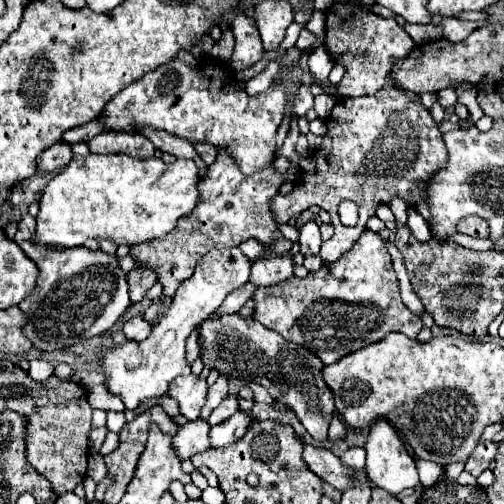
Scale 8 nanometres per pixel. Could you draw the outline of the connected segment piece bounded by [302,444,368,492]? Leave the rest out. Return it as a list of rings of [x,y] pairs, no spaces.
[[[304,444],[302,456],[304,456],[304,462],[308,464],[308,468],[316,476],[320,476],[324,482],[332,484],[340,492],[354,482],[366,482],[368,480],[364,470],[354,470],[354,468],[348,468],[348,466],[340,464],[340,458],[334,456],[326,448],[316,448],[316,446]]]

